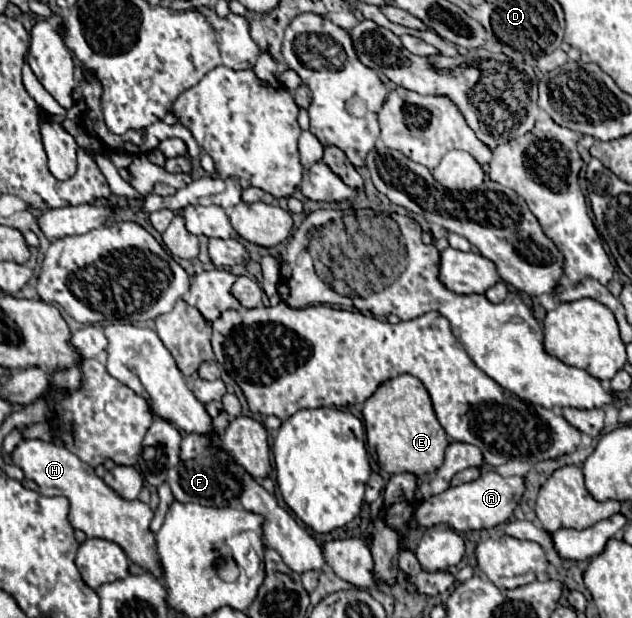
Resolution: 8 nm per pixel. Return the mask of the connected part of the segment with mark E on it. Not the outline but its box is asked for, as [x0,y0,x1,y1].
[362,375,448,475]

